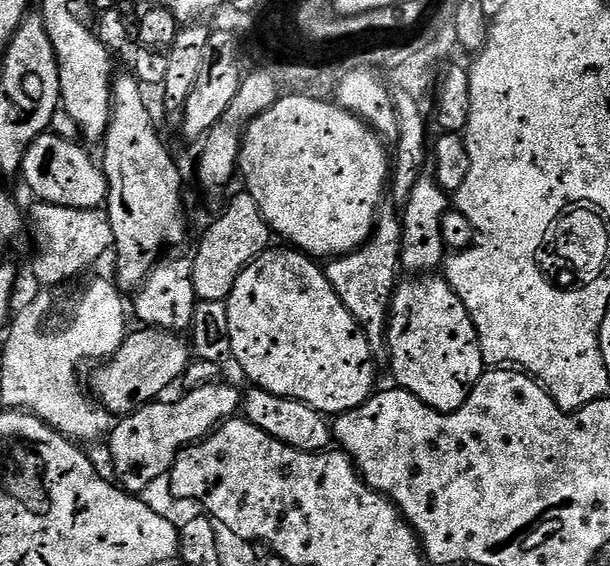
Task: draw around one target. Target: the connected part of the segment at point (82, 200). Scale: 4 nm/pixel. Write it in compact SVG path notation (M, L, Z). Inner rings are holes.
M45 134L38 137L26 150L26 158L22 169L22 177L28 183L28 188L33 192L37 201L53 203L54 206L77 207L78 210L90 210L91 208L103 209L108 199L108 179L104 176L103 167L92 161L92 156L87 152L87 147L79 148L76 140L67 140L64 137L53 134Z

